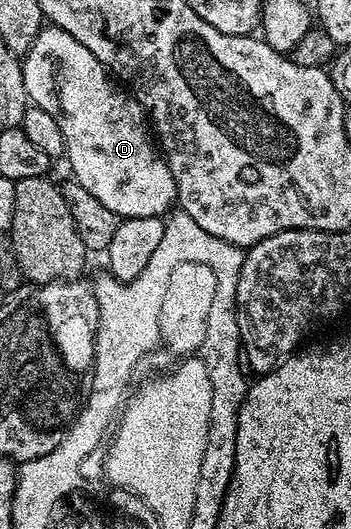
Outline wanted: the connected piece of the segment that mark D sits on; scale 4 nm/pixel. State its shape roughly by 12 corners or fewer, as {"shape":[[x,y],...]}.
{"shape":[[42,26],[28,102],[63,129],[72,178],[121,219],[175,181],[144,109],[87,45]]}

